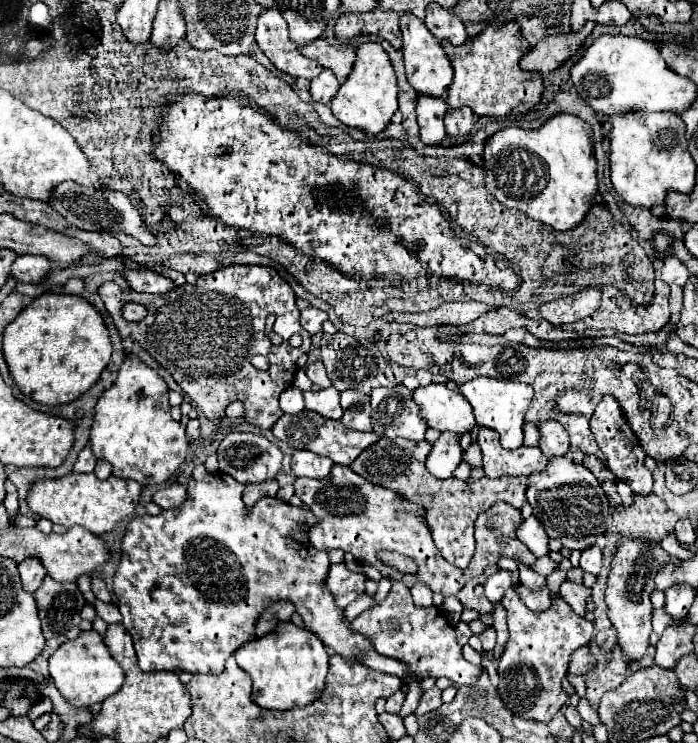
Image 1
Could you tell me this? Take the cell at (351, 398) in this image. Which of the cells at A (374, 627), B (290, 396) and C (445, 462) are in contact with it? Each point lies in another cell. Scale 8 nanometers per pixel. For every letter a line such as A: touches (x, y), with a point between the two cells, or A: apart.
A: apart
B: apart
C: apart

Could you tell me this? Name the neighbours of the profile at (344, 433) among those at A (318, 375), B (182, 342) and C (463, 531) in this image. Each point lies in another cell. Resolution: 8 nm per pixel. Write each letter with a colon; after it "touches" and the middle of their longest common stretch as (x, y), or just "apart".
A: apart
B: touches (276, 421)
C: touches (362, 451)

